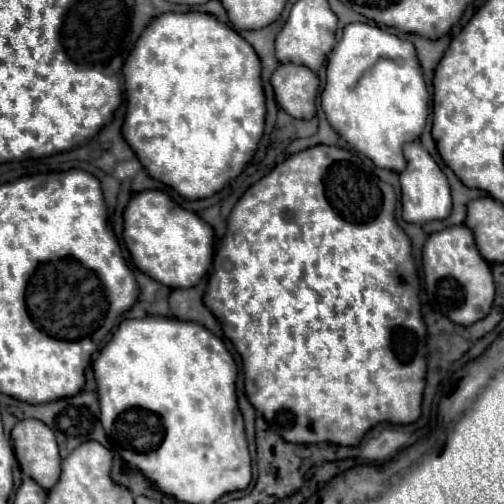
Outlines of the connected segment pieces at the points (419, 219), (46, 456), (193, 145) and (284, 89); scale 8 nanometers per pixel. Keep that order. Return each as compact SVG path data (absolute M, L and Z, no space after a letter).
M421 142L405 144L405 160L407 168L399 174L401 182L401 206L403 206L403 220L413 224L425 224L431 220L443 220L451 212L451 190L445 174L441 172L439 164L431 158L431 154L421 146Z
M21 420L11 430L11 440L21 470L41 488L51 490L61 474L61 456L51 428L41 420Z
M167 12L159 14L153 18L139 40L135 42L133 52L123 64L123 80L125 80L125 96L127 96L127 112L123 120L123 138L127 144L133 148L135 156L147 170L147 174L165 186L171 186L177 194L181 194L187 200L199 200L199 198L209 198L217 194L229 180L237 178L245 164L251 160L251 156L257 150L257 144L263 136L263 126L265 126L265 94L261 88L261 62L255 50L251 48L249 42L245 42L233 28L223 24L217 16L205 14L205 12Z
M279 64L271 76L271 86L275 90L277 104L293 118L313 118L315 116L315 92L319 78L307 68L297 64Z

